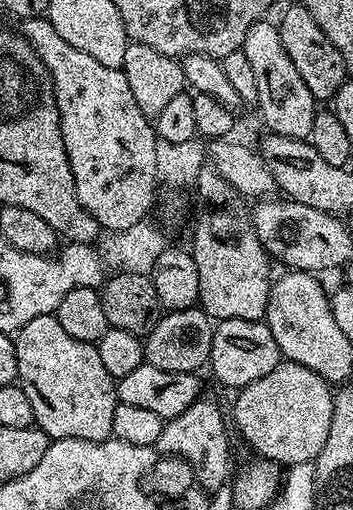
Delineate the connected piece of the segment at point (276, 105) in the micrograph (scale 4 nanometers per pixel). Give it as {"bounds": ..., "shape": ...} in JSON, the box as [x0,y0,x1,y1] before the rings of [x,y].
{"bounds":[240,22,319,140],"shape":[[[269,22],[253,23],[251,29],[247,29],[247,37],[240,50],[247,53],[255,73],[259,89],[259,101],[255,107],[256,110],[261,110],[261,119],[269,126],[268,130],[272,134],[308,140],[311,121],[319,110],[319,103],[313,98],[311,89],[303,85],[303,77],[299,77],[291,57],[287,57],[287,49],[283,49],[283,37],[279,37],[277,23]]]}

